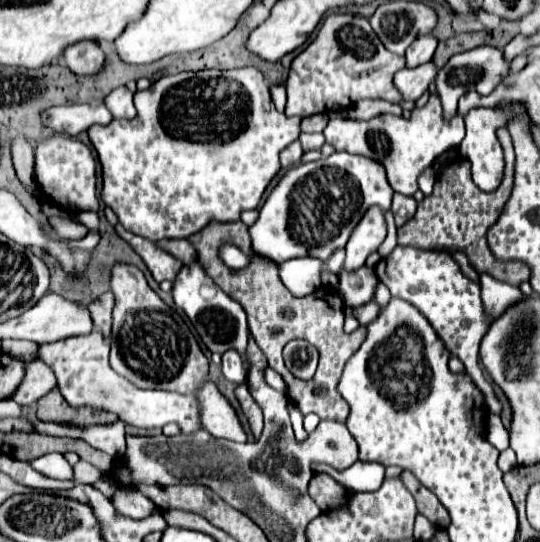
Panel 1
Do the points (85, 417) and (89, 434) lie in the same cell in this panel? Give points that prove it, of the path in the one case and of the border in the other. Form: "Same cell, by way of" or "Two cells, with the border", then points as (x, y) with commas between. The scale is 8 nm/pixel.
Two cells, with the border (36, 411), (37, 418), (40, 421), (62, 424), (69, 427), (86, 428), (93, 427), (94, 425), (112, 425), (112, 423), (116, 423), (119, 420)

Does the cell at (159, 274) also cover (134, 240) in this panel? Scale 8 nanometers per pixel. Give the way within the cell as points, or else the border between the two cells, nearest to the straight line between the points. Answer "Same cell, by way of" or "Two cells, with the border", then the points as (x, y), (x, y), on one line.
Same cell, by way of (150, 260)

